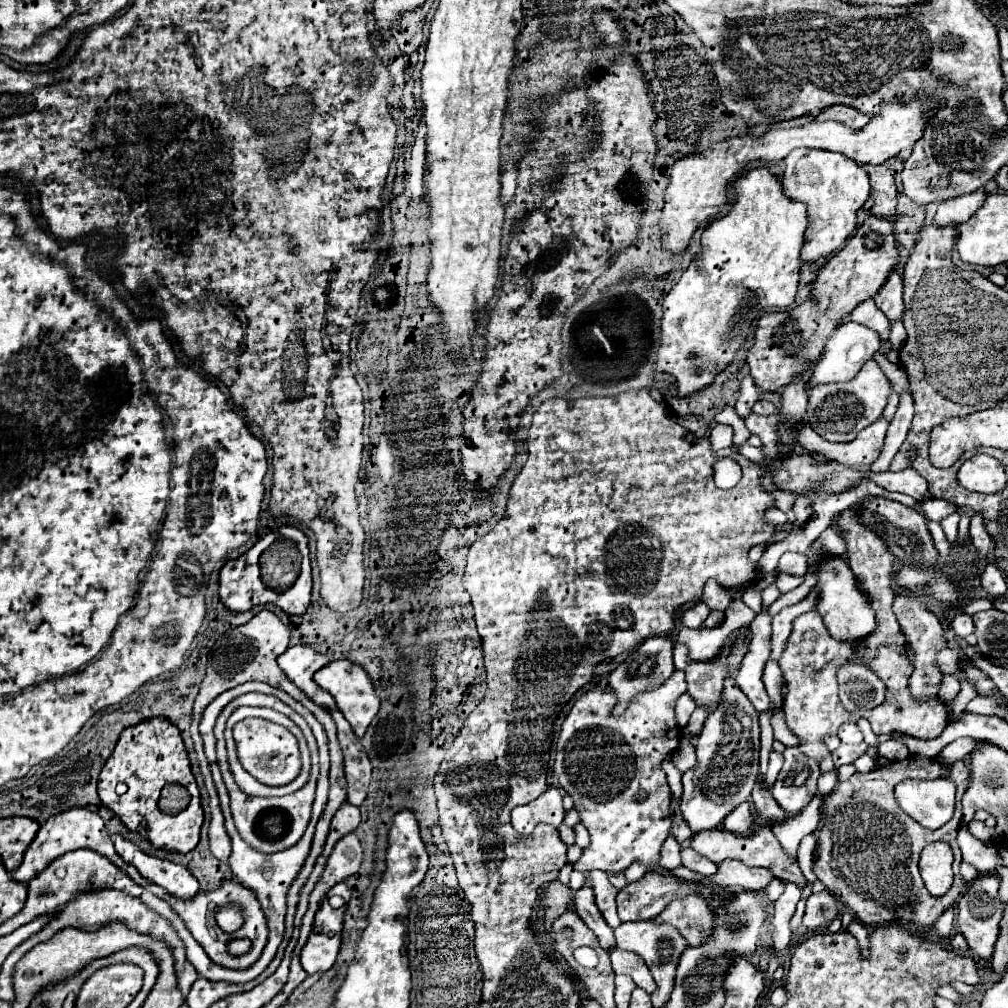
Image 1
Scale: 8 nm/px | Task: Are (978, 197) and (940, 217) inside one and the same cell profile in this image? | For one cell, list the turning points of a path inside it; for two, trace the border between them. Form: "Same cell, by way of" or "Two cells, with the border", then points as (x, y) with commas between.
Same cell, by way of (959, 209)

